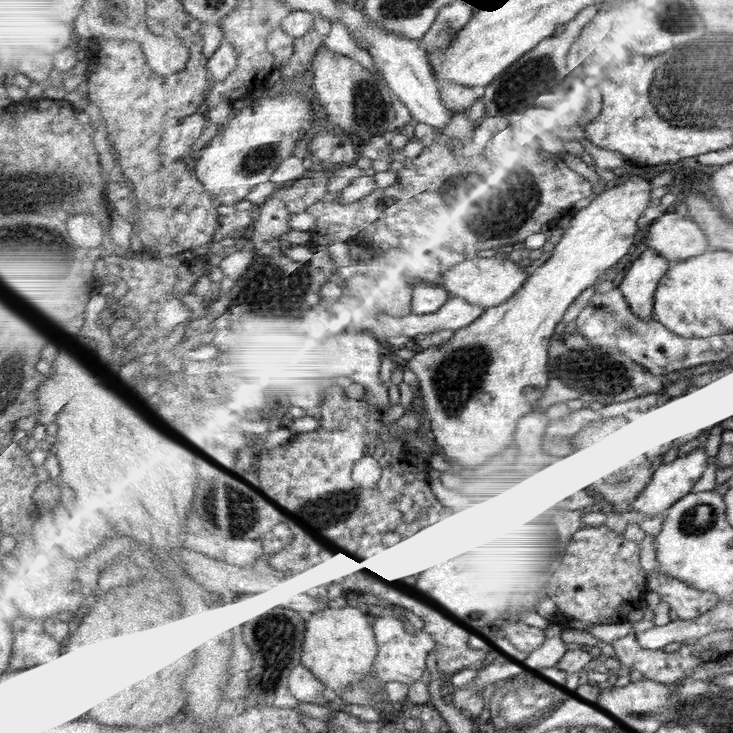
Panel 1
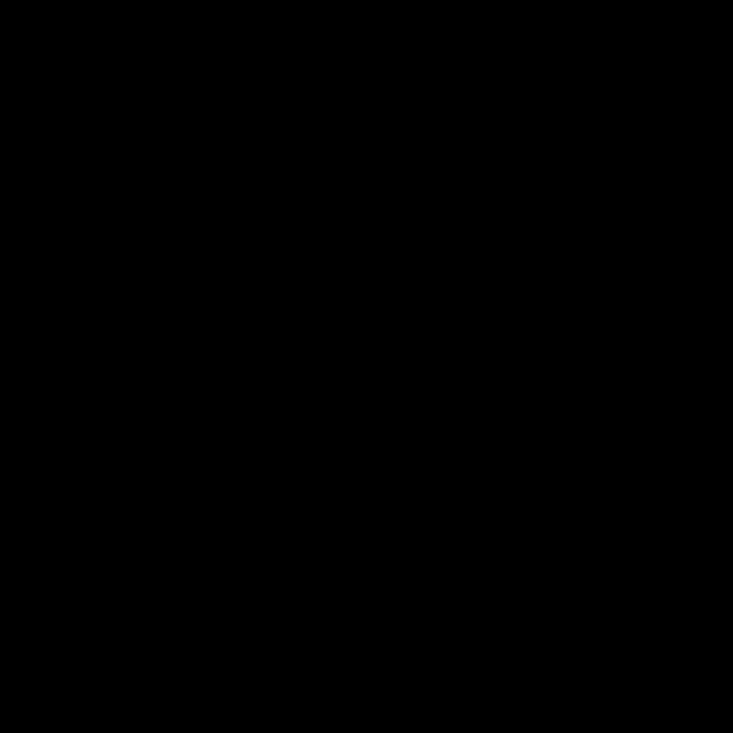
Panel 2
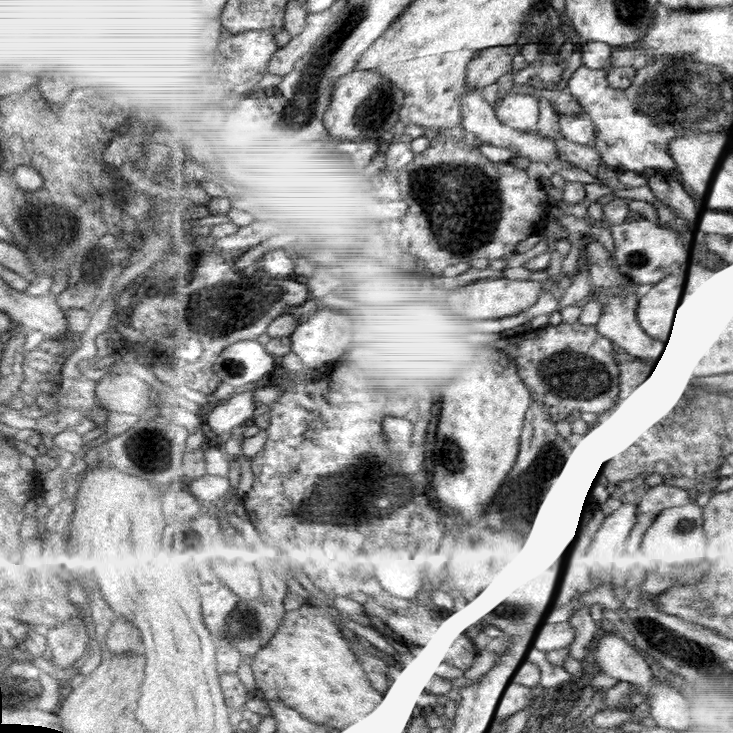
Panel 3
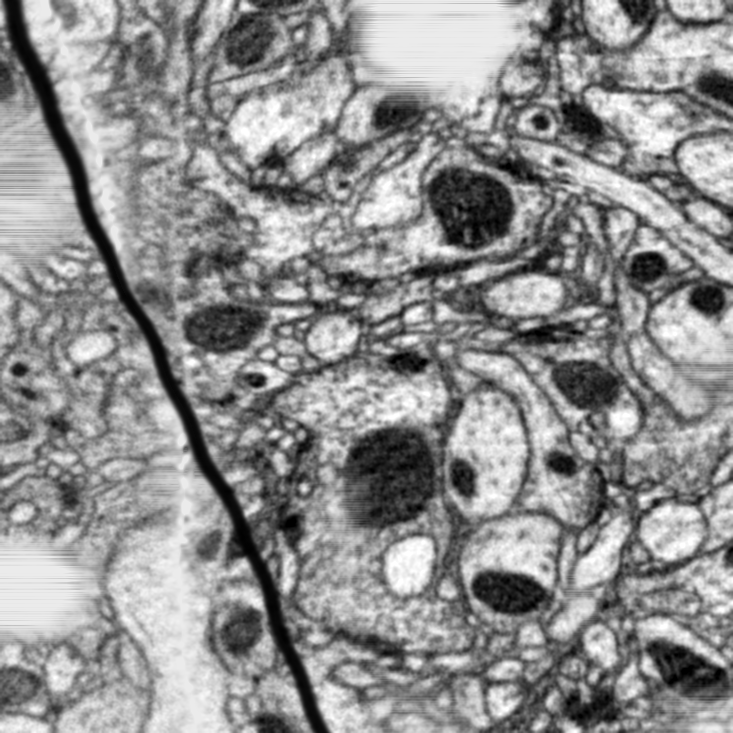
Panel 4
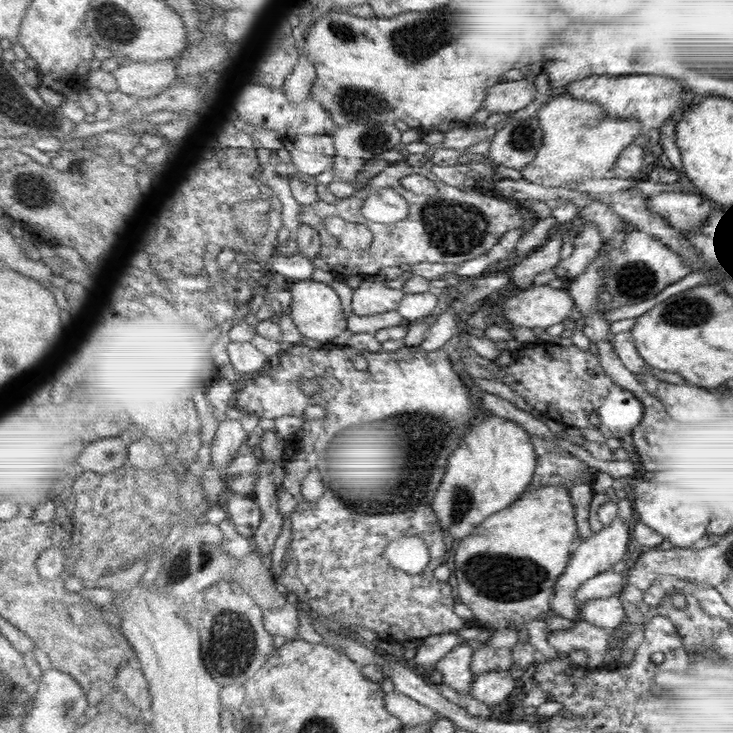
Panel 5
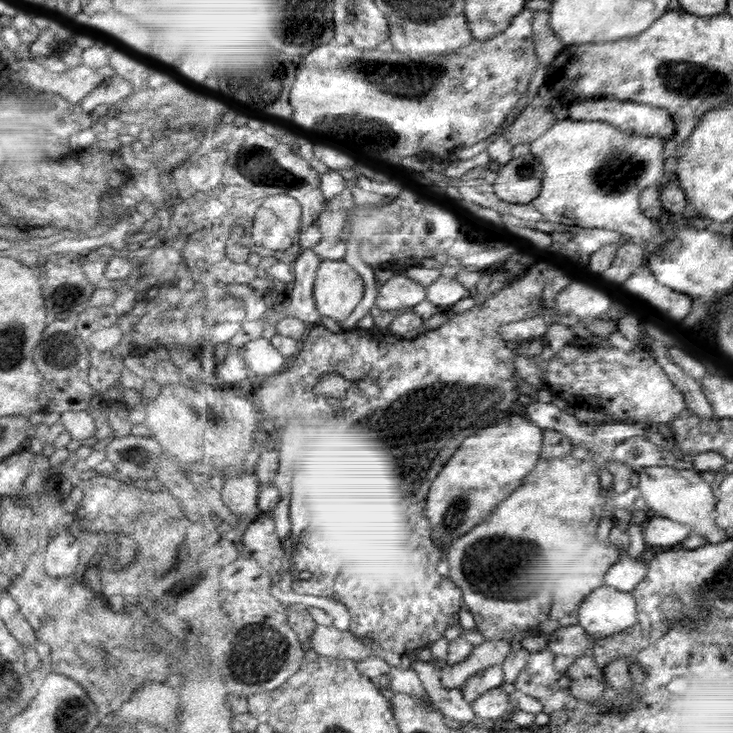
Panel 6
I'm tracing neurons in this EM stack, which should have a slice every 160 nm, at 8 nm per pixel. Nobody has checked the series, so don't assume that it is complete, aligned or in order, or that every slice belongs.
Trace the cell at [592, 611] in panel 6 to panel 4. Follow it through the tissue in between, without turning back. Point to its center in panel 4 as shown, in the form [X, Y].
[600, 644]

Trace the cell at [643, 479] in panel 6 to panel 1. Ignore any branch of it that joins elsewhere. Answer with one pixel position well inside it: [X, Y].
[697, 545]

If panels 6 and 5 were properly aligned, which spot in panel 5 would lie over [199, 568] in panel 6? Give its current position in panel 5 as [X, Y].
[183, 563]

